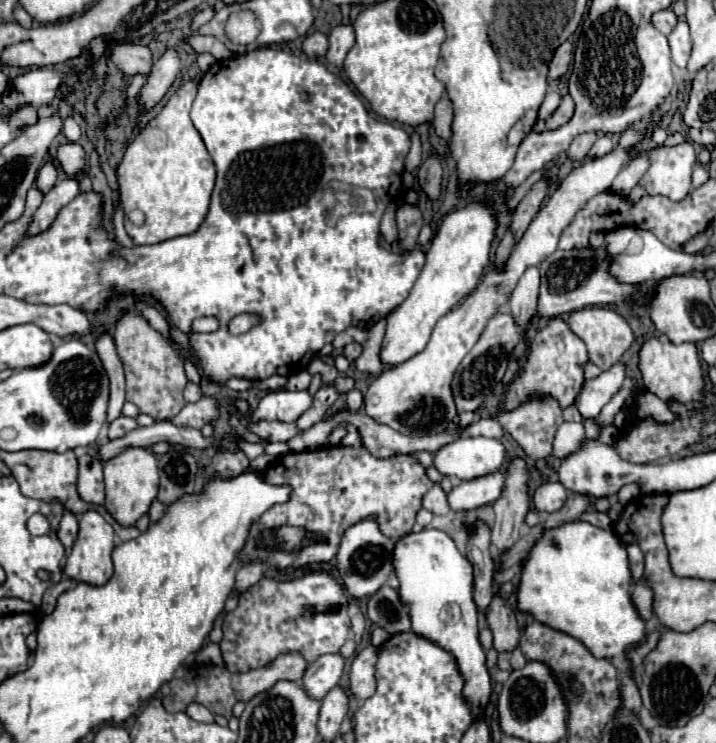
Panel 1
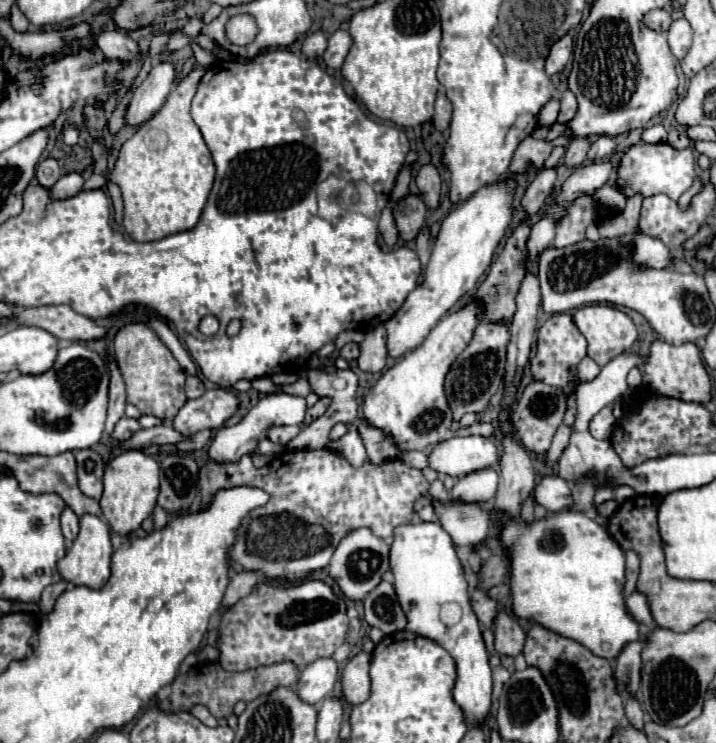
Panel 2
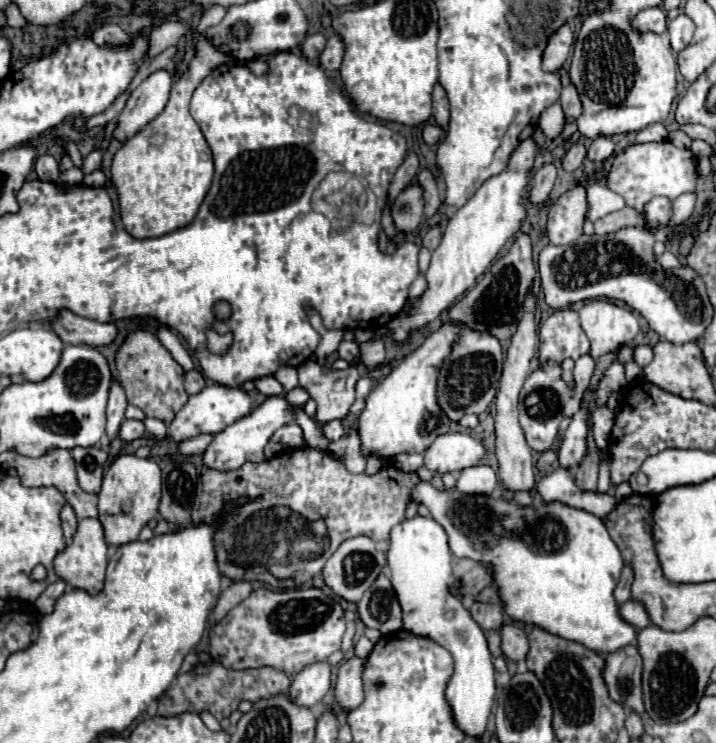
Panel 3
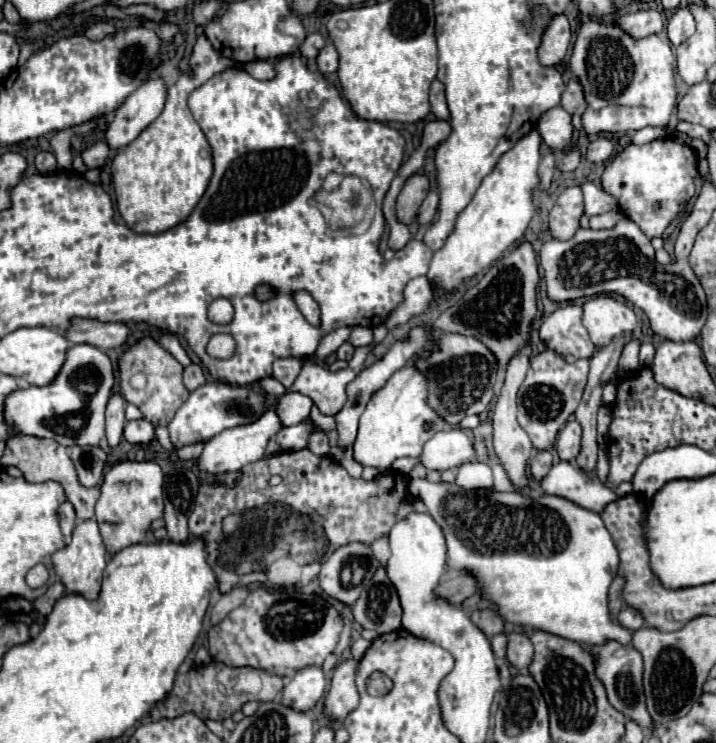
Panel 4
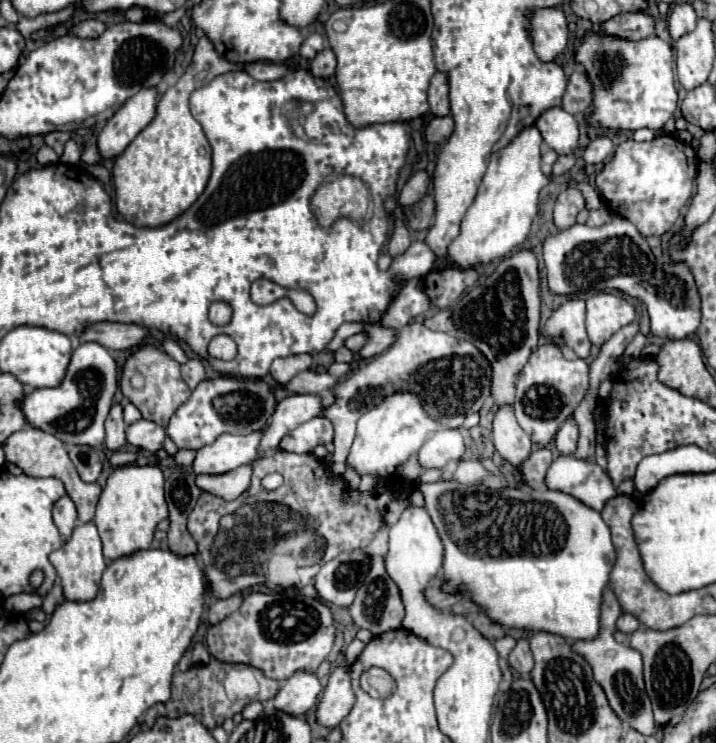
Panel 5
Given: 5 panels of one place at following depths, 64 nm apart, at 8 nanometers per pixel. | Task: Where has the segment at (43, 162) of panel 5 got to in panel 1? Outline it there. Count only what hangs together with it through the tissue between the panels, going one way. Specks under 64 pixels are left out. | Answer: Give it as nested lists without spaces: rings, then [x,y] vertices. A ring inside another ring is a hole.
[[[44,164],[42,170],[38,172],[38,178],[36,178],[36,188],[42,192],[42,194],[48,194],[56,184],[56,166],[54,164]]]

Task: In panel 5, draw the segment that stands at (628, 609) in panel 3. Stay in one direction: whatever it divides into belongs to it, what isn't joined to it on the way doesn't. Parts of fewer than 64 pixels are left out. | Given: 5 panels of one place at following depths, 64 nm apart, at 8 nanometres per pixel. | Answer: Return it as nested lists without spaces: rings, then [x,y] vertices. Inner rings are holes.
[[[628,612],[620,614],[620,618],[618,618],[618,622],[616,622],[616,628],[618,628],[620,632],[626,632],[626,634],[632,634],[638,626],[640,626],[640,620],[638,620],[636,616],[628,614]]]

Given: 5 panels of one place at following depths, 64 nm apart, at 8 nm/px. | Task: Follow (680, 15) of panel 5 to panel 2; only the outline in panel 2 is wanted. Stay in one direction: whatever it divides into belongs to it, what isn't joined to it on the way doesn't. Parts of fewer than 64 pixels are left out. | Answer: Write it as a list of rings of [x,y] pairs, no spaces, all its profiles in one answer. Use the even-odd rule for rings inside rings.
[[[684,18],[672,22],[672,26],[668,30],[668,44],[670,44],[670,50],[676,56],[676,60],[684,60],[690,44],[692,44],[692,28]]]

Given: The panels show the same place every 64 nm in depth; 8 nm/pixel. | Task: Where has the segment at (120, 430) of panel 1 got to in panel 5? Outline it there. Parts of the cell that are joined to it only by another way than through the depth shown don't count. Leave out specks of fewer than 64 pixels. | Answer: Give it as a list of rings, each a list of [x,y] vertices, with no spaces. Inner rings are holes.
[[[138,420],[126,428],[126,440],[132,446],[144,448],[148,452],[156,452],[162,448],[164,442],[164,428],[150,422],[150,420]]]

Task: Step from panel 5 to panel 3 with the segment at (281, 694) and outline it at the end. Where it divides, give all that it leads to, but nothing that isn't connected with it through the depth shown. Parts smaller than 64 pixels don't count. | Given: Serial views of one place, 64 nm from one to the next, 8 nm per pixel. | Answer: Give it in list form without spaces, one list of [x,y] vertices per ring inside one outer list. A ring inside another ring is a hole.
[[[316,662],[298,672],[292,680],[288,696],[300,706],[314,706],[320,702],[326,692],[332,688],[332,666],[324,662]]]

